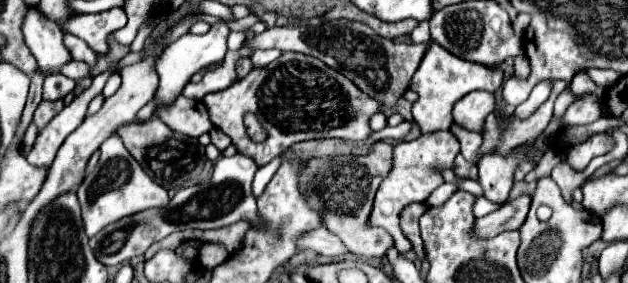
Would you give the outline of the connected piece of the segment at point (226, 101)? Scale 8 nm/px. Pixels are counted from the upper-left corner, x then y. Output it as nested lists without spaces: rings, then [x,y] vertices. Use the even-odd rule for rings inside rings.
[[[284,52],[276,62],[266,68],[254,68],[246,78],[236,80],[226,90],[204,96],[210,120],[216,128],[232,138],[232,144],[240,154],[256,160],[258,166],[268,164],[296,142],[312,138],[344,138],[362,142],[372,136],[370,116],[380,110],[380,104],[366,92],[360,92],[352,80],[328,68],[318,58]],[[252,112],[264,124],[268,136],[262,142],[254,142],[244,128],[244,116]]]

